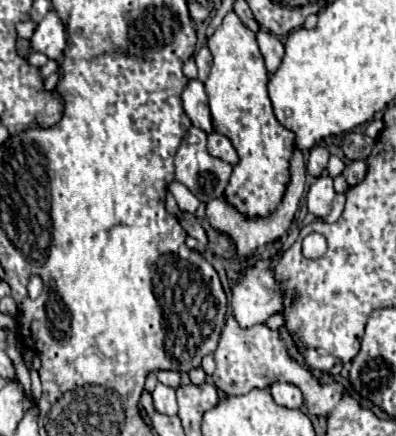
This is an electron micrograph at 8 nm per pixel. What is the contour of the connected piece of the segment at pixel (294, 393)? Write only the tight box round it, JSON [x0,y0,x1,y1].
[268,382,304,408]

